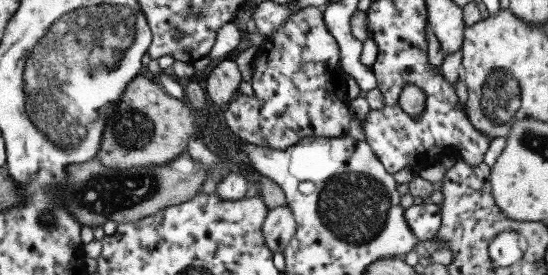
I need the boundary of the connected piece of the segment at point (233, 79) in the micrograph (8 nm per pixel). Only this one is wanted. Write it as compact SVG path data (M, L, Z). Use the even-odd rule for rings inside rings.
M233 57L219 62L205 78L205 92L217 106L229 103L241 82Z

